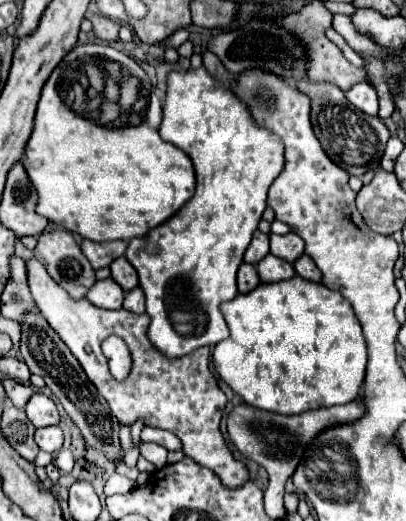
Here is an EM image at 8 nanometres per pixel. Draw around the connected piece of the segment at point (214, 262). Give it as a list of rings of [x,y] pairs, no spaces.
[[[205,68],[169,74],[159,134],[163,140],[175,144],[191,158],[197,172],[195,194],[167,222],[141,238],[129,240],[125,258],[135,266],[139,274],[139,286],[145,292],[147,314],[151,318],[151,344],[167,358],[181,358],[201,346],[215,346],[229,336],[219,304],[237,296],[237,268],[243,262],[243,252],[249,246],[249,240],[257,230],[261,214],[267,206],[267,190],[285,168],[285,154],[283,144],[271,132],[257,128],[247,106],[241,104],[241,100],[235,100],[229,88],[215,84]]]

